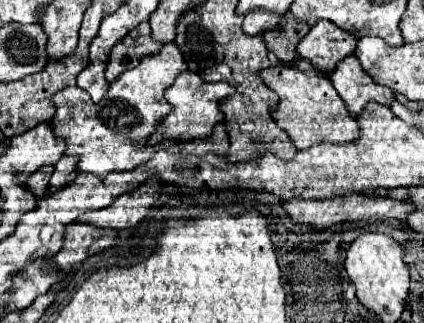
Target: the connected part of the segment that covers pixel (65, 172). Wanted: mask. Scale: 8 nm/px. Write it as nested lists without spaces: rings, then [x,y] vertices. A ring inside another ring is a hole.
[[[63,155],[59,159],[59,163],[55,165],[55,173],[51,177],[51,185],[57,185],[57,189],[59,189],[59,187],[69,185],[75,177],[77,177],[77,157]]]

